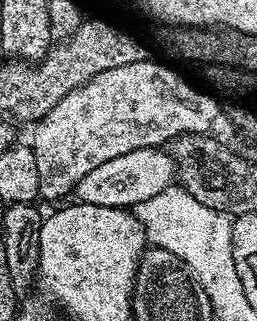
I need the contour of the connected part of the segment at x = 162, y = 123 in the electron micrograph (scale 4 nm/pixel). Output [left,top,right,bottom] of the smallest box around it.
[30,59,222,198]

